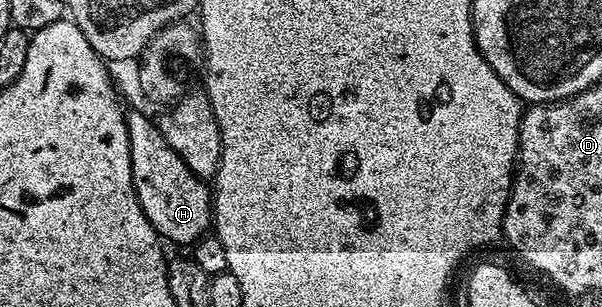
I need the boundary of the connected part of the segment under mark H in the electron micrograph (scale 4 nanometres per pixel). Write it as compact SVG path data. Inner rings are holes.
M131 111L127 117L134 190L146 218L165 241L173 240L185 246L195 244L214 224L213 189L193 174L174 150L170 150L155 119Z

